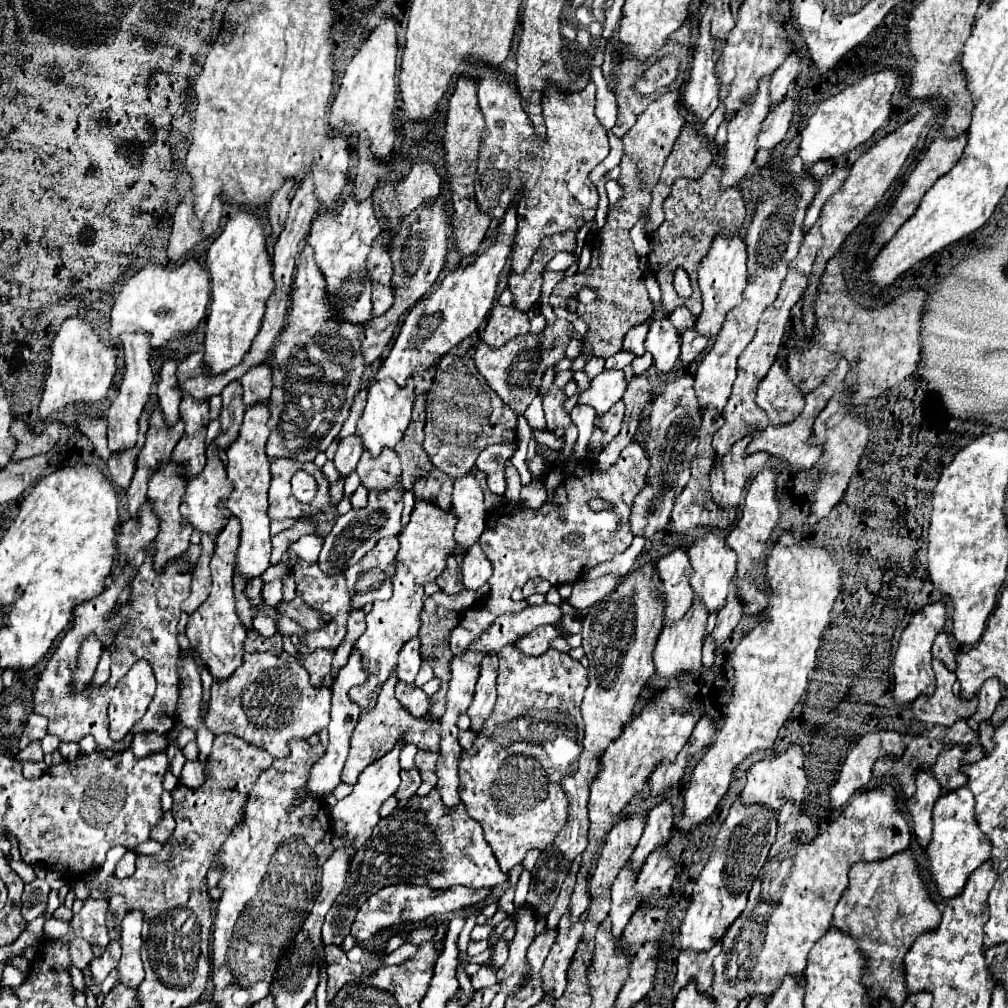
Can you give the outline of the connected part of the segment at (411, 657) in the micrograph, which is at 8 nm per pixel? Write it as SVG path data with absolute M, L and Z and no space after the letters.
M414 638L410 642L404 644L404 648L400 650L400 656L398 656L398 678L404 680L404 682L414 682L418 670L420 670L420 664L422 664L422 658L420 658L420 640Z

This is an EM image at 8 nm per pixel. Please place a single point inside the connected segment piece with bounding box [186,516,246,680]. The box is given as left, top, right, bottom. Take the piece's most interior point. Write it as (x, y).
(215, 630)

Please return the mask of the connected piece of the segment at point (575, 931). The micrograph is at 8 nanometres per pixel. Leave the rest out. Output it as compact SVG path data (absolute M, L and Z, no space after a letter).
M570 912L562 916L558 922L558 938L544 962L542 968L542 988L544 992L554 992L554 998L560 998L562 992L566 990L566 974L570 968L570 962L574 958L576 946L582 938L584 932L584 922L570 922Z

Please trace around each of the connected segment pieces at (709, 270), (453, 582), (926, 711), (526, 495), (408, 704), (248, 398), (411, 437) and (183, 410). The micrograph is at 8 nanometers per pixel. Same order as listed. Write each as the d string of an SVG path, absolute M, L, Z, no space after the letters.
M734 230L734 232L722 234L722 236L716 236L710 246L710 252L698 266L698 286L702 290L702 300L704 300L702 314L696 320L696 328L700 334L714 338L720 332L728 310L732 310L734 306L738 306L742 302L742 292L746 288L746 280L748 280L746 278L746 244L744 244L740 232Z
M450 558L446 570L442 572L442 576L436 580L436 584L446 592L446 594L458 594L462 592L462 584L458 584L458 566L456 566L456 560Z
M938 658L932 660L932 668L936 672L936 692L932 696L918 696L918 700L912 702L914 718L926 724L942 726L952 726L960 718L970 718L976 712L978 696L972 700L960 700L952 692L956 682L954 672L948 670Z
M537 484L523 486L520 492L520 503L527 508L537 510L541 508L547 500L545 488L538 488Z
M398 682L396 684L396 698L414 716L424 716L428 712L428 708L430 708L430 698L416 684L402 684L402 682Z
M264 362L260 366L250 368L242 378L242 388L244 388L244 404L252 406L256 402L266 402L270 396L272 388L272 372L270 372L270 362Z
M422 392L418 400L414 402L414 412L412 412L412 424L404 438L394 446L396 454L400 456L402 462L402 482L404 488L410 490L414 482L422 476L426 476L432 470L430 458L426 456L426 450L422 446L424 442L424 424L426 424L426 394Z
M184 396L180 402L180 418L186 424L186 430L180 442L176 444L172 458L188 466L184 472L188 480L196 476L206 464L204 452L206 452L206 428L210 424L208 412L210 412L208 400L202 400L202 404L198 404L198 400L190 400L190 396Z

